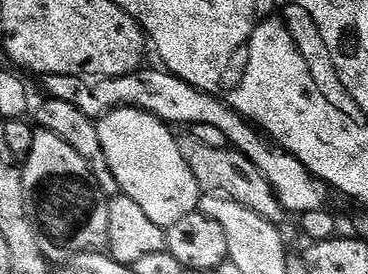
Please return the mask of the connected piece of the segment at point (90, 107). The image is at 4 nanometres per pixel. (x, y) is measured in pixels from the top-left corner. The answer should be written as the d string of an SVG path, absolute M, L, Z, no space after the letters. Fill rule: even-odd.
M142 69L132 71L130 75L120 75L110 79L98 75L46 75L43 79L46 91L44 94L50 99L67 101L67 105L75 105L75 109L79 109L79 113L83 113L88 119L94 121L107 113L118 111L121 107L134 107L140 111L146 111L148 115L153 115L156 119L162 119L164 123L170 125L176 125L176 123L216 125L227 136L229 147L239 152L243 157L247 157L247 161L251 161L251 165L255 165L255 169L259 169L259 173L263 173L263 177L267 177L267 181L275 193L275 197L281 203L282 209L293 214L293 203L289 200L289 195L285 192L280 177L261 160L264 155L274 155L281 163L290 162L289 152L266 138L249 120L238 115L233 108L222 103L214 95L195 89L190 83L175 77L170 71L156 70Z

